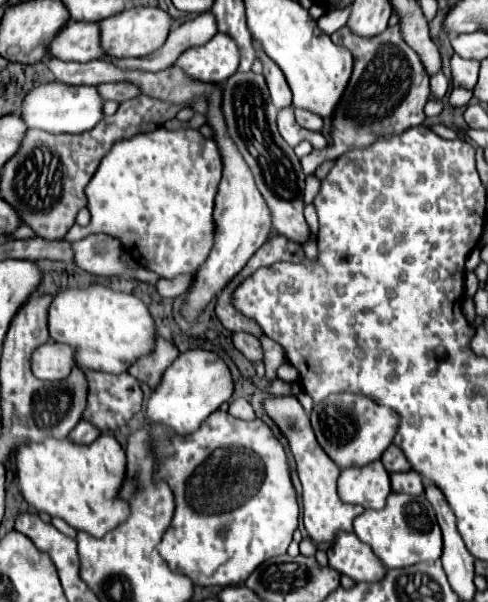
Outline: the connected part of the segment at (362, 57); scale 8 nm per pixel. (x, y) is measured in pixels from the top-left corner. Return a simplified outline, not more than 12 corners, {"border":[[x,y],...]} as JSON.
{"border":[[399,24],[375,40],[331,40],[353,74],[331,116],[331,144],[305,176],[351,148],[423,124],[431,96]]}

